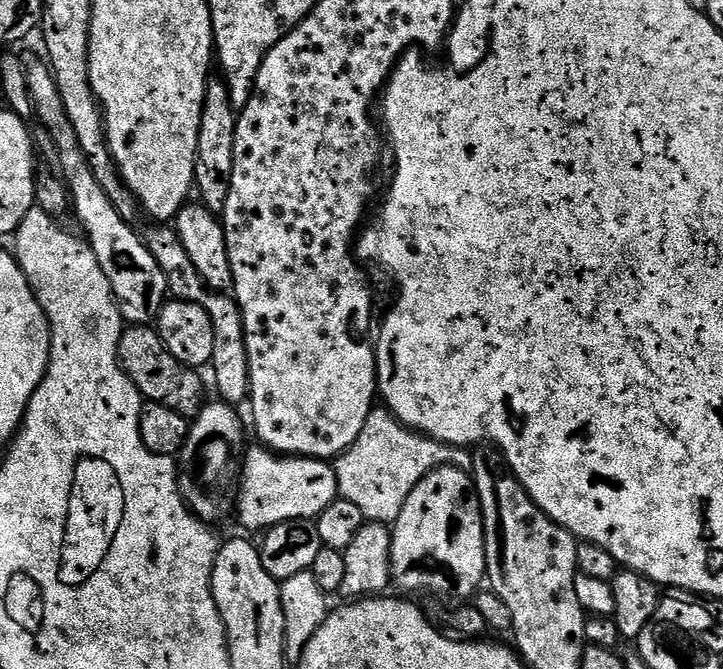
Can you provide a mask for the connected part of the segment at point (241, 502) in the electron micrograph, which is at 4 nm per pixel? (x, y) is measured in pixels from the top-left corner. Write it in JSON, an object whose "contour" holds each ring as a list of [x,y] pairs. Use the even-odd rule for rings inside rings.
{"contour":[[[249,447],[242,457],[242,471],[238,481],[234,512],[237,517],[240,515],[242,527],[267,530],[275,524],[291,520],[315,521],[322,514],[322,510],[326,510],[326,506],[330,506],[330,502],[337,499],[336,469],[329,461],[313,460],[310,456],[286,456],[273,452],[271,448],[255,447]]]}

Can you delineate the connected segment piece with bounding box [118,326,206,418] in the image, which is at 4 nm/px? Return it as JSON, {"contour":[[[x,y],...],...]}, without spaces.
{"contour":[[[152,326],[125,327],[120,346],[120,364],[124,373],[134,382],[134,386],[145,401],[162,406],[170,406],[178,414],[195,418],[206,403],[204,384],[200,381],[201,373],[194,368],[188,368],[162,342],[159,331]]]}

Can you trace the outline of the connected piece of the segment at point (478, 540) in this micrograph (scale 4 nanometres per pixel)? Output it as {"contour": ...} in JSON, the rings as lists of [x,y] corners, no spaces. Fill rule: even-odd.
{"contour":[[[439,468],[426,474],[426,478],[410,490],[394,521],[393,573],[412,572],[420,568],[416,576],[424,580],[428,572],[437,572],[446,591],[456,591],[464,596],[460,598],[468,598],[485,583],[487,566],[484,557],[484,515],[475,479],[462,468]]]}

